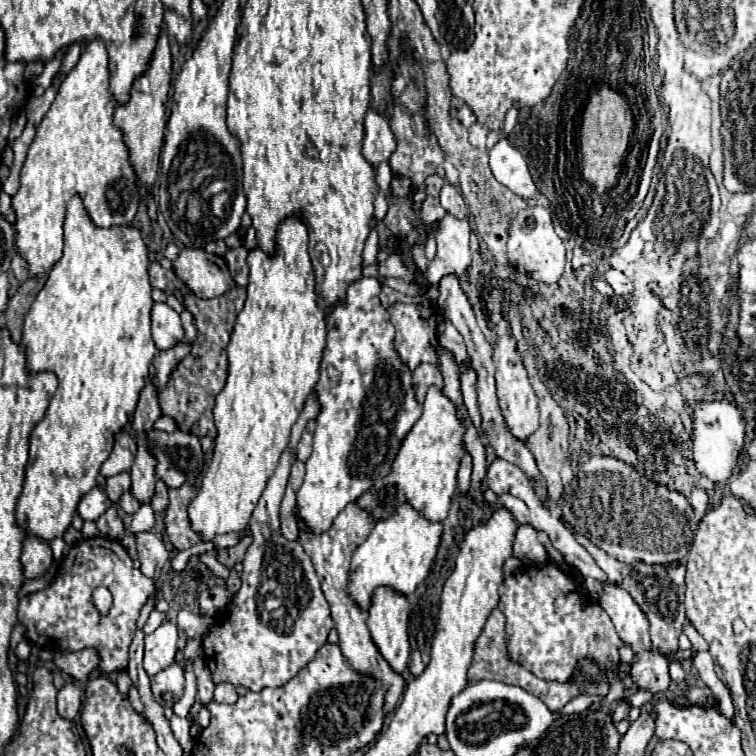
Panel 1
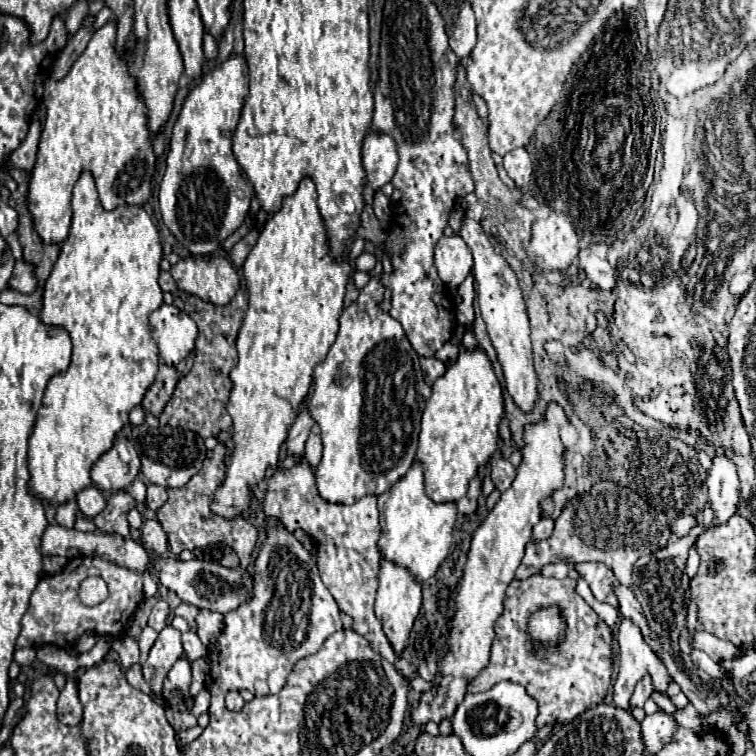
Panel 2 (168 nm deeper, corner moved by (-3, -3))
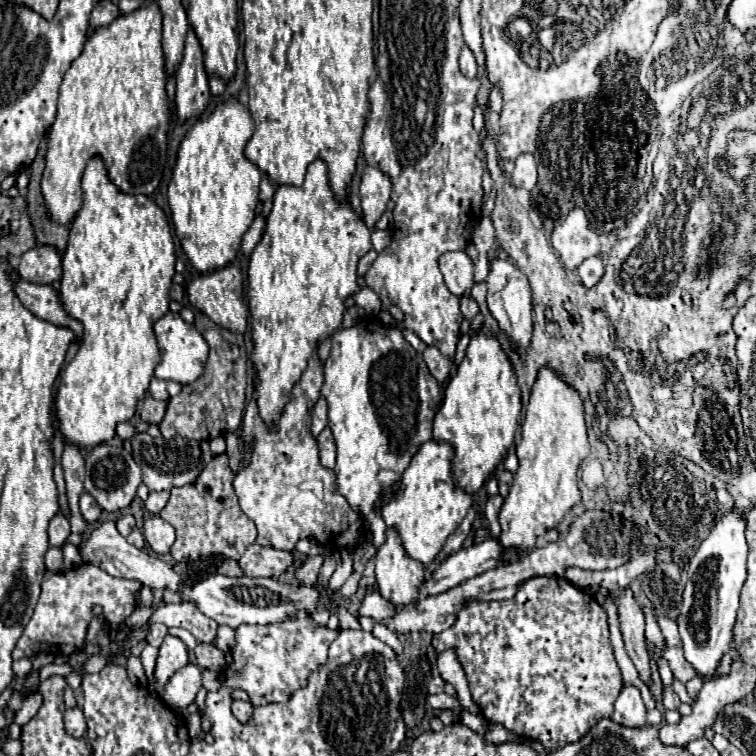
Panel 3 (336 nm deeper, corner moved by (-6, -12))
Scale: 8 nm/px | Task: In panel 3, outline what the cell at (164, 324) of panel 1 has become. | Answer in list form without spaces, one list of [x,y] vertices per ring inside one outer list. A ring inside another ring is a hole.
[[[178,312],[164,314],[154,324],[154,334],[162,352],[162,362],[156,366],[154,376],[158,380],[174,380],[178,384],[192,384],[200,376],[200,372],[204,372],[204,364],[208,358],[208,344],[202,338],[202,334],[192,324],[184,322]]]

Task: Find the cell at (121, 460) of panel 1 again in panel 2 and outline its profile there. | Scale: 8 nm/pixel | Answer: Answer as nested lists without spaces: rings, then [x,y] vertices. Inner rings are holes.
[[[109,449],[105,455],[99,457],[99,461],[91,469],[91,479],[99,489],[105,491],[121,491],[131,485],[131,481],[137,477],[137,467],[127,467],[127,463],[121,459],[117,449]]]

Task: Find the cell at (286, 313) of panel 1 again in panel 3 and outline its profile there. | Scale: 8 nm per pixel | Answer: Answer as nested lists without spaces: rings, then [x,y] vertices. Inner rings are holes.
[[[314,160],[308,166],[302,186],[278,186],[272,212],[266,218],[264,236],[250,254],[248,266],[248,298],[254,340],[252,364],[256,368],[256,376],[260,378],[254,396],[260,408],[260,416],[270,428],[274,428],[274,420],[286,406],[290,390],[306,370],[306,364],[316,346],[340,328],[344,300],[360,290],[356,284],[356,264],[370,248],[370,230],[362,222],[360,214],[350,206],[348,198],[336,200],[328,182],[328,168],[324,160]]]

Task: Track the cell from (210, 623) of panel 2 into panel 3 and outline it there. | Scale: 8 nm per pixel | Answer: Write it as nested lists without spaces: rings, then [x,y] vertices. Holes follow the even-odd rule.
[[[220,626],[218,630],[218,636],[216,636],[216,642],[214,642],[220,650],[232,650],[234,644],[236,644],[236,636],[234,636],[234,630],[232,628],[224,628]]]

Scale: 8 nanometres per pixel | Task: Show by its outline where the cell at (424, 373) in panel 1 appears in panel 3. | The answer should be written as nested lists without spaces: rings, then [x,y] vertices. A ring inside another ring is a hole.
[[[428,346],[422,354],[424,354],[424,362],[428,364],[432,376],[442,384],[448,378],[448,374],[450,374],[452,362],[446,356],[442,356],[436,346]]]

